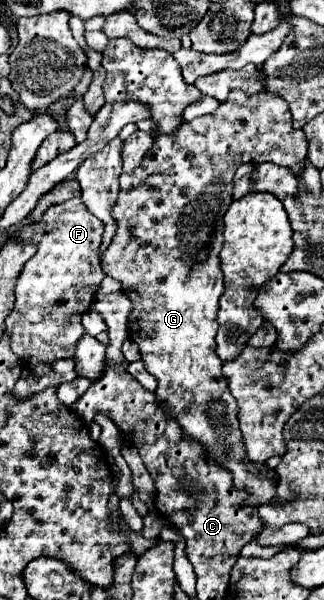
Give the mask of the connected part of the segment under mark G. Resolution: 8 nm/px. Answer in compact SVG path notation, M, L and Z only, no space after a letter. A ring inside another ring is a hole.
M234 89L230 97L208 117L184 121L180 129L160 133L160 137L154 139L154 147L144 155L142 163L132 173L120 175L120 193L112 209L118 231L102 259L104 273L122 281L122 291L126 291L134 303L134 311L130 313L130 337L138 343L146 369L158 379L158 399L168 405L170 415L178 421L184 433L206 447L210 459L232 471L236 489L246 489L250 493L250 499L244 505L252 507L278 505L272 503L276 483L266 475L254 477L246 471L250 461L246 457L238 427L238 405L230 395L228 381L222 375L222 361L216 355L214 337L218 331L218 299L224 293L224 277L218 259L224 243L222 219L232 203L234 173L242 163L258 165L272 161L298 171L306 153L304 131L296 131L292 127L292 115L282 97L268 91L248 97L240 89Z

